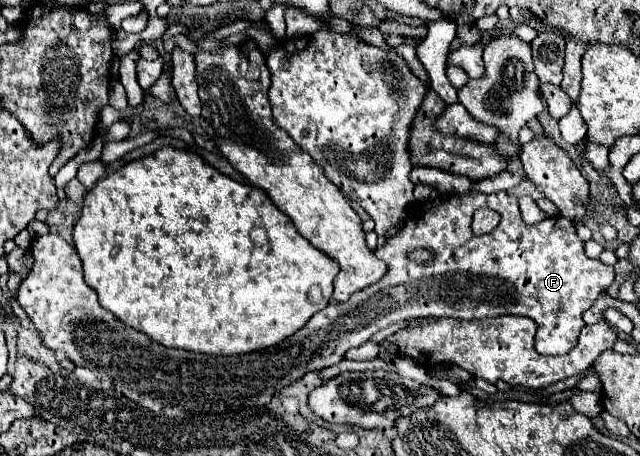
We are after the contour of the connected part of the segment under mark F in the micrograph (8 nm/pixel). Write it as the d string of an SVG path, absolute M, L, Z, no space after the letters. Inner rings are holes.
M497 192L497 194L473 194L473 196L437 196L429 202L415 202L415 206L409 210L407 214L407 222L405 226L401 228L401 232L393 238L387 240L387 246L381 248L381 250L375 250L375 254L389 266L389 272L373 286L361 290L361 292L355 292L347 302L343 304L337 304L337 302L329 302L327 308L323 308L321 312L317 312L299 332L295 332L293 336L285 338L283 342L279 342L277 346L271 346L267 350L259 350L259 352L251 352L251 354L243 354L243 356L209 356L209 354L195 354L195 352L187 352L187 350L175 350L175 348L163 348L163 346L155 346L151 342L151 338L147 338L143 332L137 332L129 326L125 326L121 320L117 320L111 312L107 312L105 308L99 306L97 302L97 294L83 282L83 270L81 270L81 258L77 254L77 250L65 242L61 236L57 234L47 234L47 236L41 236L41 238L35 238L31 242L31 248L29 248L31 256L33 256L33 266L29 268L29 274L27 278L23 280L21 288L19 288L19 296L17 296L17 302L19 306L27 312L27 316L31 318L31 322L35 324L35 330L39 332L41 336L41 342L43 346L47 346L49 350L53 352L65 352L67 358L75 364L75 366L85 366L89 370L93 370L97 374L97 378L101 382L111 382L115 388L123 388L123 396L127 396L129 400L133 398L135 404L159 414L159 416L167 416L167 418L191 418L195 414L223 414L227 410L243 410L243 408L257 408L257 406L267 406L273 398L273 394L277 394L283 386L287 384L293 384L295 380L299 380L301 376L305 376L307 372L319 372L327 366L333 366L337 362L343 360L345 352L349 348L357 348L361 344L365 344L375 332L383 330L383 328L389 328L391 324L395 322L403 322L403 320L419 320L419 318L427 318L427 316L433 316L433 318L463 318L463 320L475 320L475 318L487 318L487 316L505 316L505 314L517 314L517 316L529 316L537 322L539 330L537 330L537 340L541 340L541 346L537 346L537 350L541 354L567 354L575 344L577 344L577 338L579 338L579 332L581 328L585 326L583 322L583 312L589 310L597 296L607 290L613 280L615 280L615 270L613 266L605 266L603 262L599 260L591 260L587 258L585 254L585 242L577 236L577 228L575 228L575 222L571 222L569 218L563 218L563 216L557 216L557 218L545 218L537 224L525 224L523 218L521 218L521 210L519 210L519 202L517 202L517 196L513 194L507 194L507 192ZM479 208L491 208L495 210L499 216L501 216L501 222L499 226L489 232L489 234L483 234L483 236L475 236L473 230L471 230L471 220L473 220L473 214L475 210ZM415 250L427 250L433 258L429 258L425 264L415 264L411 258L409 258L409 252L415 252Z

